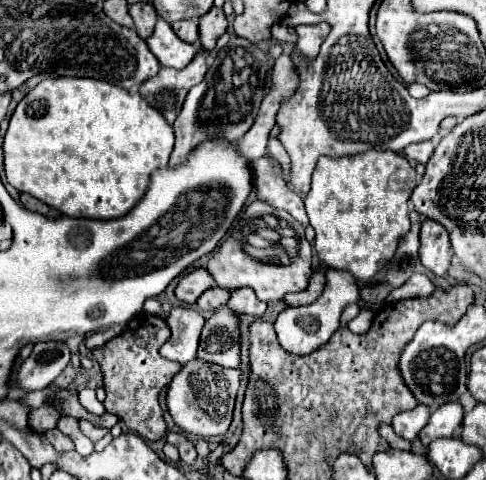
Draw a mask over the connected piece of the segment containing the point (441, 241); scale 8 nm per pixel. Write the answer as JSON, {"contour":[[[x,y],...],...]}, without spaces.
{"contour":[[[425,219],[421,225],[421,247],[419,247],[419,261],[425,269],[429,269],[435,275],[445,275],[451,265],[451,243],[447,231],[431,221]]]}

